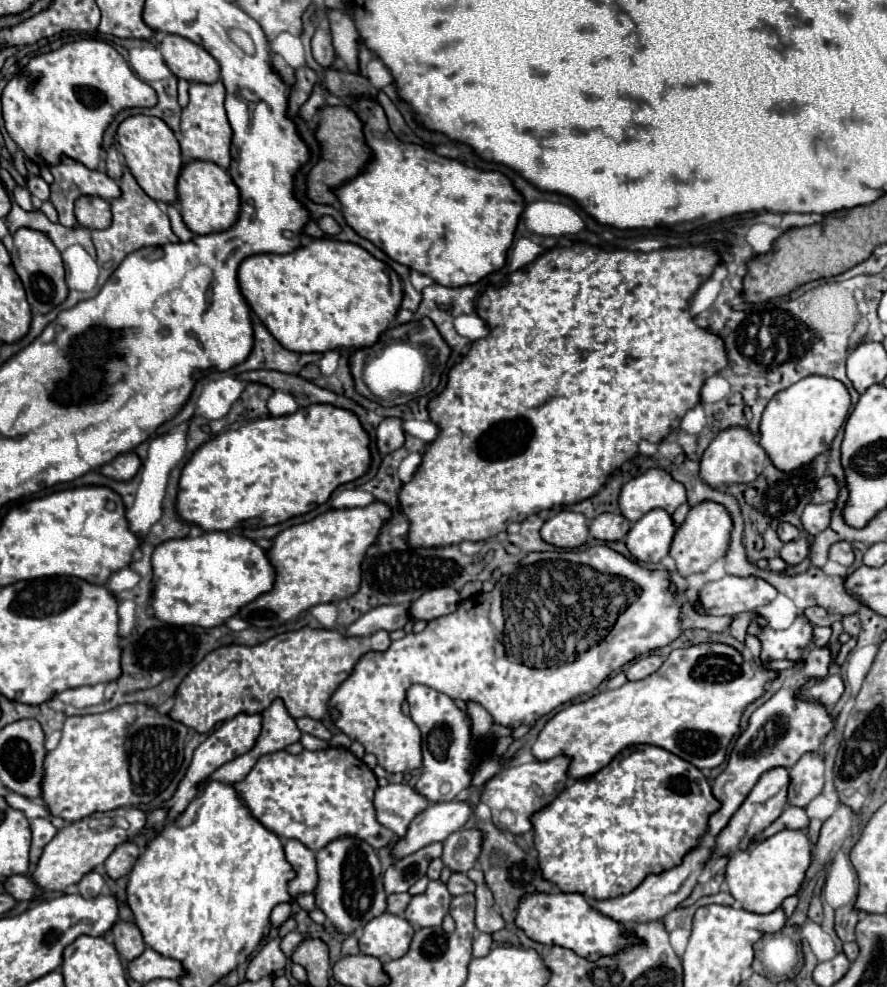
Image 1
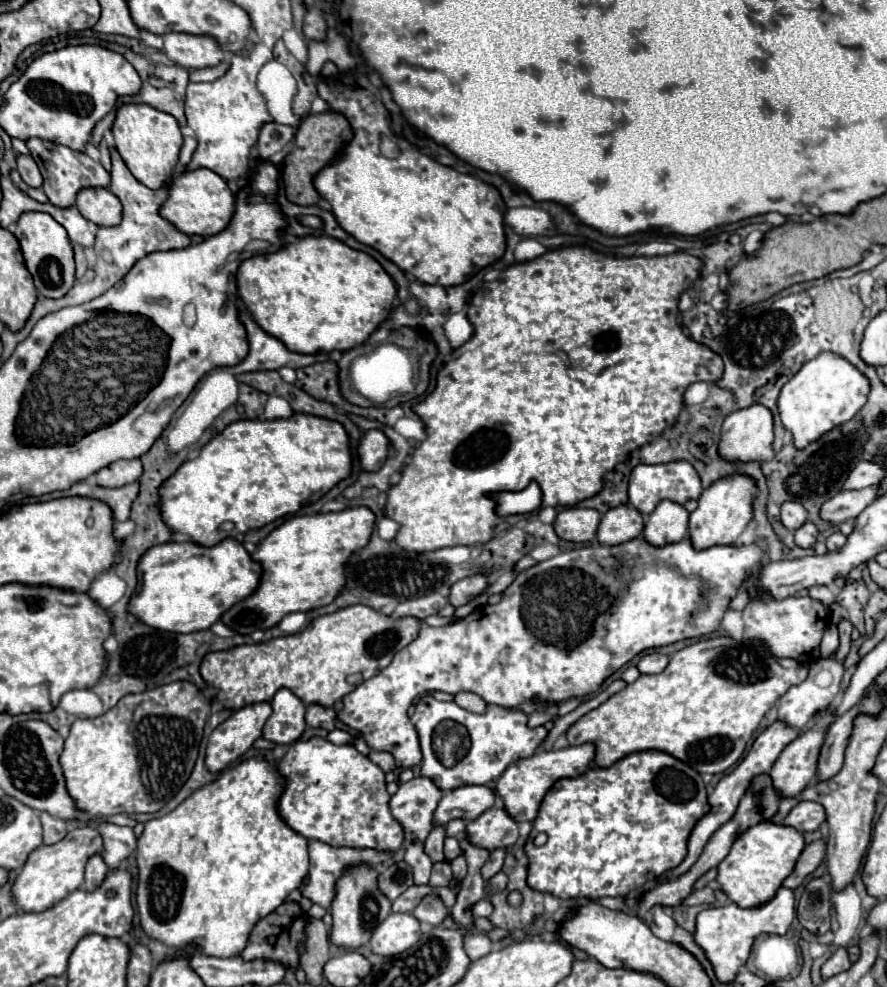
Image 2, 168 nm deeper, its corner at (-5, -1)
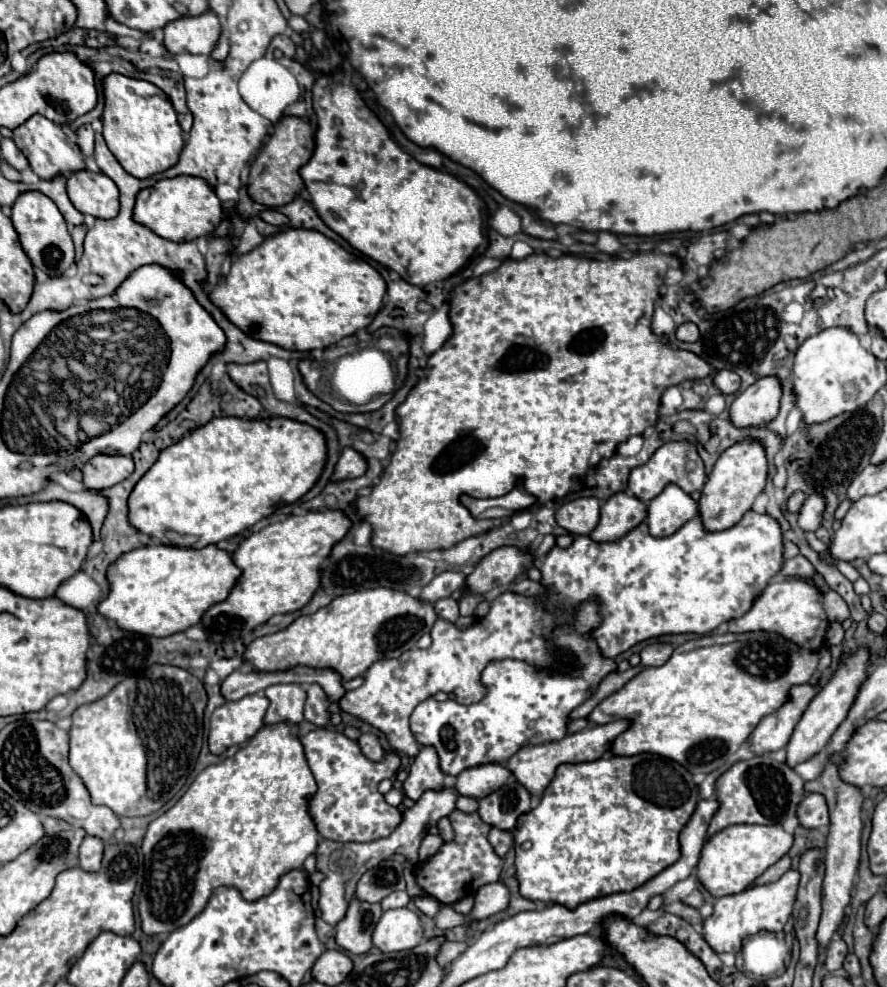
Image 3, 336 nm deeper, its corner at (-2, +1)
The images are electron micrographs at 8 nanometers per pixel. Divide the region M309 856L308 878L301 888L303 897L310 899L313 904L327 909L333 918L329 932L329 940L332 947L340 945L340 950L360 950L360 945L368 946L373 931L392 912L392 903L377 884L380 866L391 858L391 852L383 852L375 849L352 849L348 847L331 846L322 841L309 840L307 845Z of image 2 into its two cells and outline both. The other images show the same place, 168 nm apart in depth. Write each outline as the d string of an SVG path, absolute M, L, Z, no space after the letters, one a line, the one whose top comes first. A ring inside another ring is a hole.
M309 840L307 845L309 856L308 878L301 888L303 897L310 899L313 904L320 905L329 910L335 896L335 883L343 876L343 872L355 864L370 864L373 868L380 868L384 861L391 858L391 852L383 852L375 849L352 849L348 847L331 846L322 841Z
M355 864L349 867L335 883L335 896L329 912L333 922L329 932L332 947L340 945L340 950L360 950L360 945L368 946L373 931L392 912L392 903L377 884L380 868L370 864Z

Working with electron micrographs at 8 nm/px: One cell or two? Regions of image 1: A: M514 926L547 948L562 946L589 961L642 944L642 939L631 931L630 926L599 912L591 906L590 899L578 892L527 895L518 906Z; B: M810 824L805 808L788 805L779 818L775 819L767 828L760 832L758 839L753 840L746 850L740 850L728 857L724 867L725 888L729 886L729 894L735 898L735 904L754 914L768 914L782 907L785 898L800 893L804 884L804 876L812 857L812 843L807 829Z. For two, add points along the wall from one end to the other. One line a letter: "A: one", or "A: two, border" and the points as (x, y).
A: one
B: two, border (806, 831), (786, 828), (763, 839), (758, 839)

